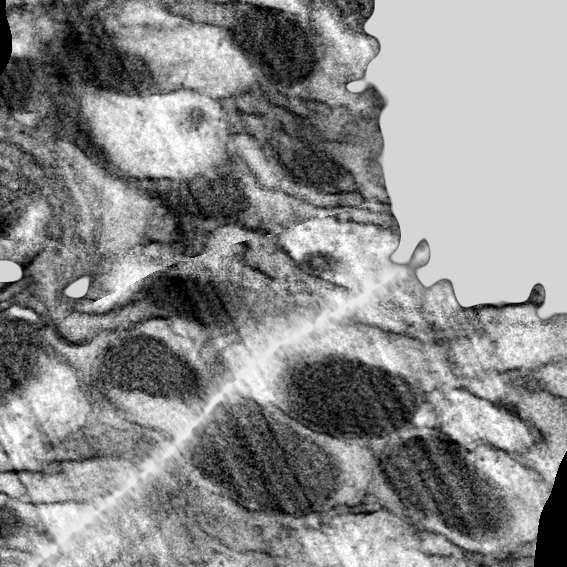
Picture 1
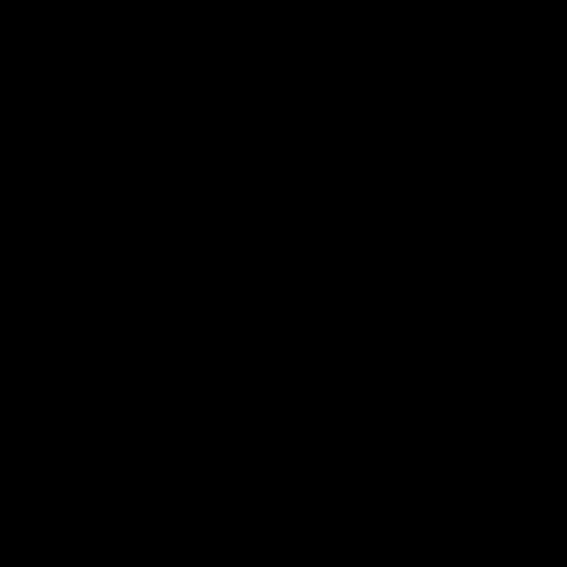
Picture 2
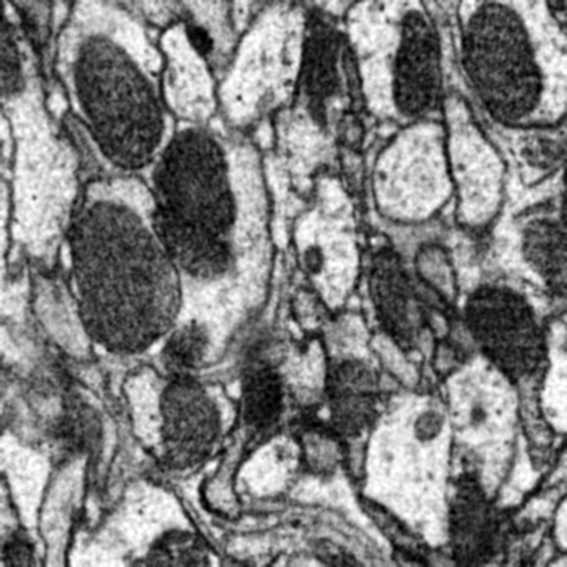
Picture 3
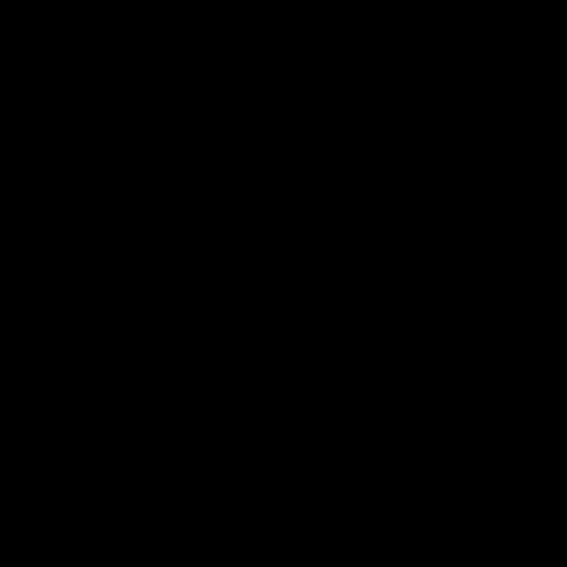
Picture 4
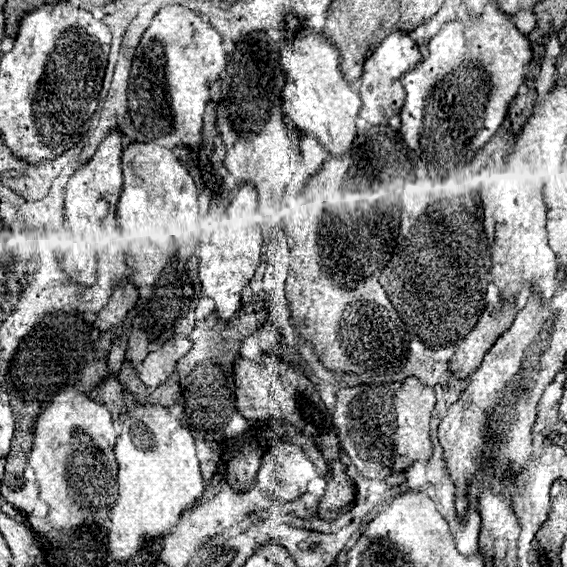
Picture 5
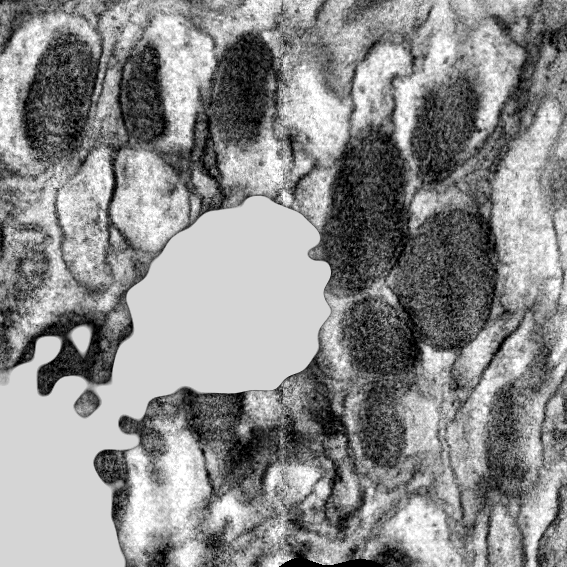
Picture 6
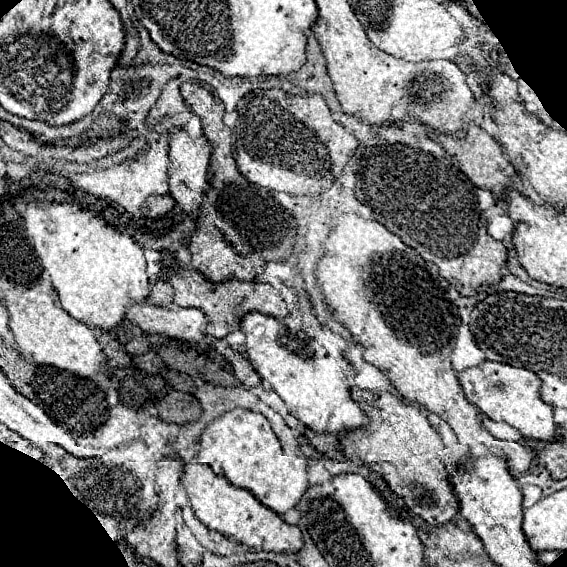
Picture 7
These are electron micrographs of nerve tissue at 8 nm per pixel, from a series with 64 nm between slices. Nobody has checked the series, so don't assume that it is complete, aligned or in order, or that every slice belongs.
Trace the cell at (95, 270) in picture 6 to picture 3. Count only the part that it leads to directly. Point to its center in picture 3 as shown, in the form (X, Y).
(476, 166)

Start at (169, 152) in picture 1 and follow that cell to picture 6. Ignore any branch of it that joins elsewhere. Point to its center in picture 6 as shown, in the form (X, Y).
(168, 491)

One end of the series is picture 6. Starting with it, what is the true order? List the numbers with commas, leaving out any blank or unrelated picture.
6, 5, 3, 1, 7

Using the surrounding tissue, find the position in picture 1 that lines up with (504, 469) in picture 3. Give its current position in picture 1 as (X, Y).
(132, 30)

